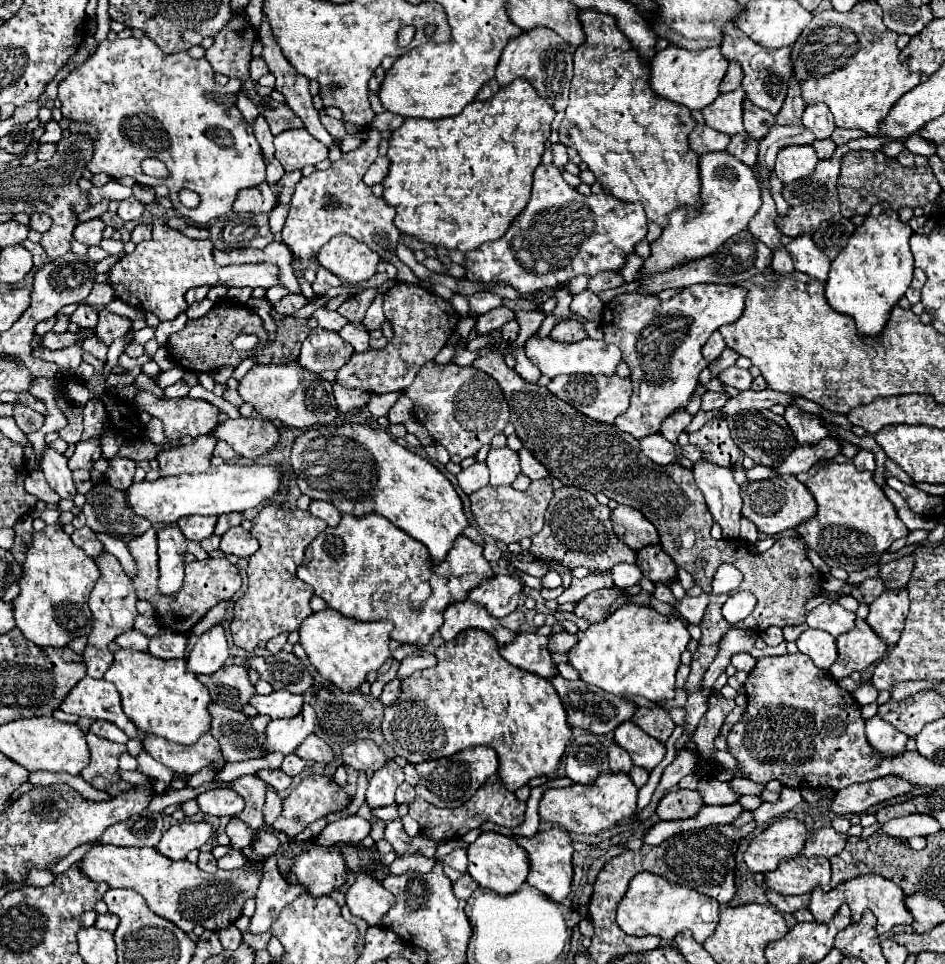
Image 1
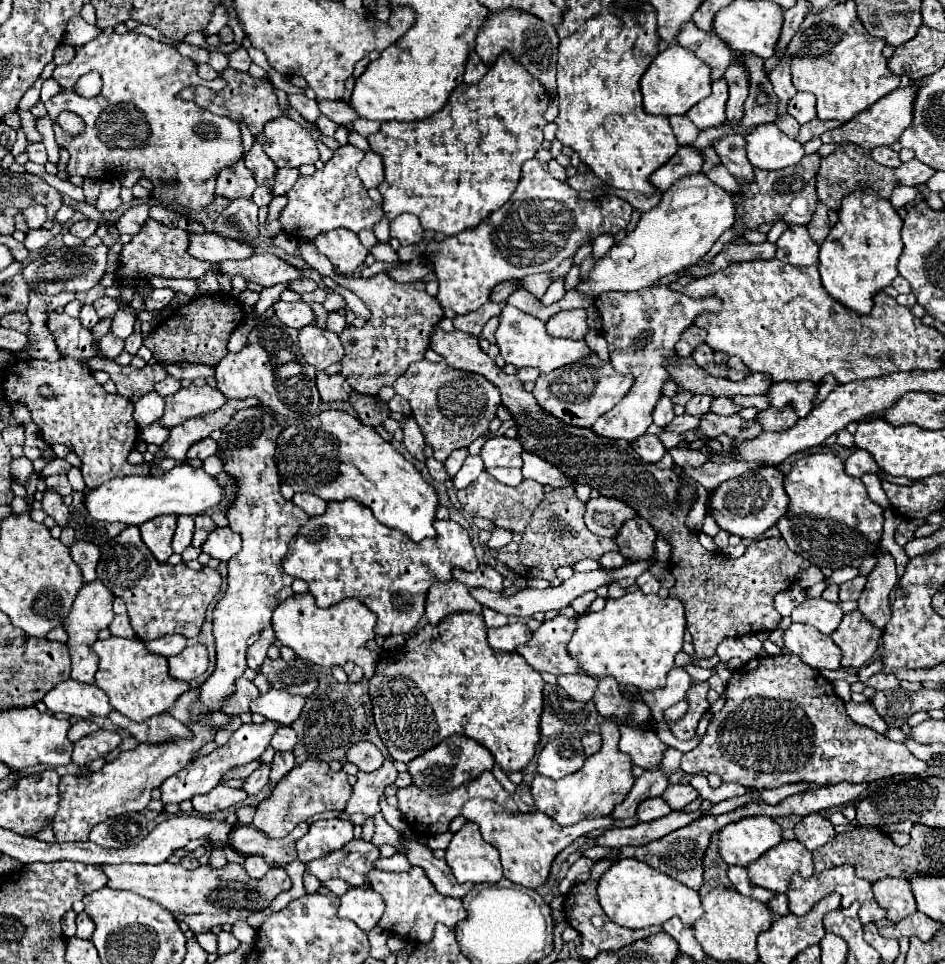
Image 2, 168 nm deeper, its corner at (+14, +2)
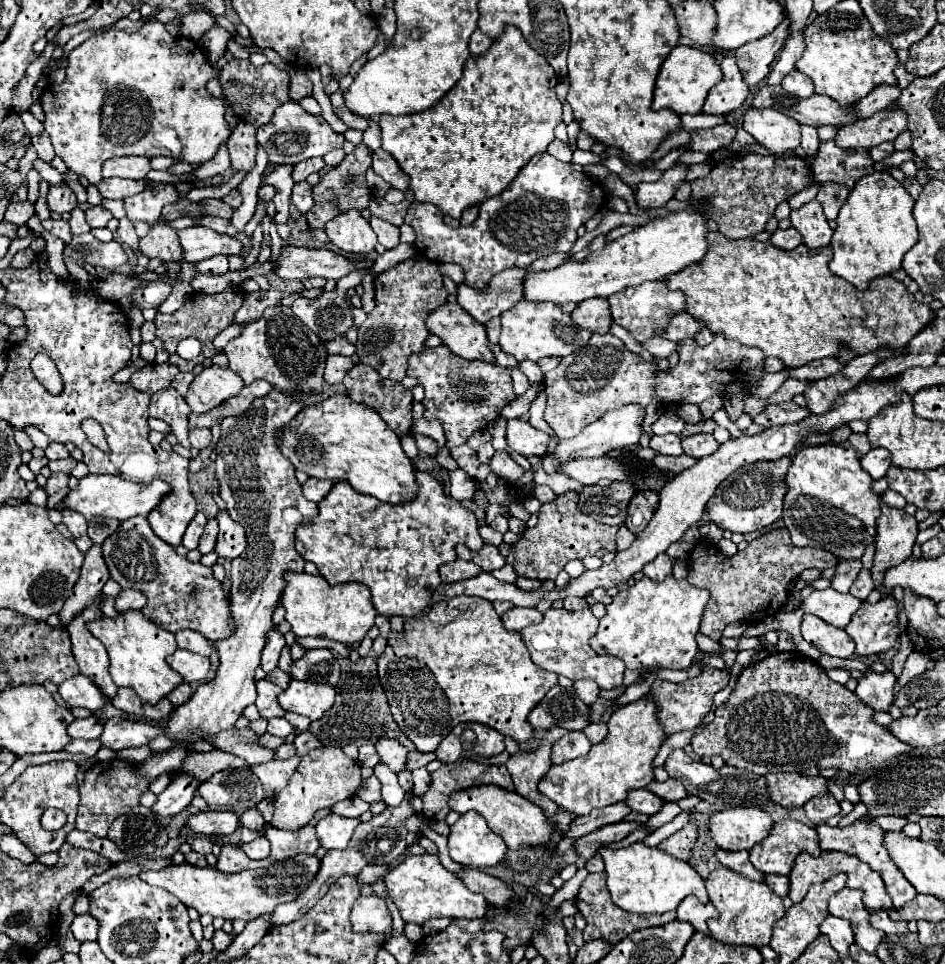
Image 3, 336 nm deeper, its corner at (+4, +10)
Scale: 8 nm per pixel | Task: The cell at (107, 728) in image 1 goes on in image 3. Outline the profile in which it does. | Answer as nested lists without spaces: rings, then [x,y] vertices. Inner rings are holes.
[[[88,716],[82,720],[74,720],[68,726],[68,734],[72,738],[82,738],[82,740],[94,740],[102,734],[102,722],[96,716]]]

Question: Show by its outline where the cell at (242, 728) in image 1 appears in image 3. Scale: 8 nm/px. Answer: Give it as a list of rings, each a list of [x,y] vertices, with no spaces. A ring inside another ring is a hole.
[[[180,684],[180,686],[176,686],[176,688],[168,694],[168,700],[170,700],[174,706],[180,706],[180,704],[188,702],[190,696],[192,696],[190,684]]]

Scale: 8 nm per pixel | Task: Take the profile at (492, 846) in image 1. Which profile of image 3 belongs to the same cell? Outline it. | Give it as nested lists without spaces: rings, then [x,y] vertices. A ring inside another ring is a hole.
[[[466,812],[450,826],[448,848],[454,862],[472,868],[498,866],[506,862],[508,854],[504,840],[488,828],[478,812]]]

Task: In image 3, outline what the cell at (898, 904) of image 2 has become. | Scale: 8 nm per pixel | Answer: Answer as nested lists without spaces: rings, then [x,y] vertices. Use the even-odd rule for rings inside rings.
[[[868,814],[862,816],[860,820],[856,820],[854,824],[846,826],[846,828],[830,828],[828,824],[824,824],[824,826],[818,826],[816,832],[820,836],[820,848],[822,850],[842,850],[842,852],[854,854],[860,860],[864,860],[866,864],[870,864],[870,868],[876,870],[882,876],[882,880],[886,884],[886,892],[890,894],[890,898],[894,902],[894,908],[902,908],[906,902],[916,898],[914,886],[910,882],[906,882],[906,878],[902,878],[902,872],[890,860],[890,854],[884,848],[884,830],[880,826],[876,826],[876,824],[870,824],[870,816]]]

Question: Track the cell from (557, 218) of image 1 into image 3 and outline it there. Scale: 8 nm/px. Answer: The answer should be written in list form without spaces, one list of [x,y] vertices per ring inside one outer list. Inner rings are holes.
[[[542,152],[534,156],[514,178],[510,188],[494,198],[488,198],[486,202],[480,204],[478,218],[470,226],[460,226],[460,228],[450,228],[442,220],[442,212],[436,206],[422,204],[422,202],[412,202],[408,212],[406,212],[406,224],[410,224],[416,232],[416,248],[420,254],[432,262],[454,262],[462,266],[464,270],[464,284],[474,288],[474,290],[486,290],[490,284],[490,278],[506,268],[518,266],[530,266],[534,260],[554,254],[554,252],[570,252],[570,248],[576,242],[576,230],[586,224],[596,210],[604,204],[604,198],[594,198],[594,180],[586,176],[584,172],[572,170],[570,164],[564,164],[556,160],[552,154]]]

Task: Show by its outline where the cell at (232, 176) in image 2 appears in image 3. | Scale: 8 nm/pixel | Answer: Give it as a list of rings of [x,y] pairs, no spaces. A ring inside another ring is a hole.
[[[238,122],[228,138],[228,154],[234,172],[252,172],[254,170],[254,156],[256,156],[256,128],[248,122]]]

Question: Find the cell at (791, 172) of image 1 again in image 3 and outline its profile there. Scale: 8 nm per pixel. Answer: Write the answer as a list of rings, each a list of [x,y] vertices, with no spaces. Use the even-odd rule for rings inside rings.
[[[750,108],[744,114],[742,128],[774,156],[782,156],[800,146],[800,124],[770,108]]]

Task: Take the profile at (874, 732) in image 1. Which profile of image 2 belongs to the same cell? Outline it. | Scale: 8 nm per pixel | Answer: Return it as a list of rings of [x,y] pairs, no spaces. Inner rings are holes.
[[[866,700],[866,702],[862,702],[862,704],[858,704],[858,702],[848,702],[846,704],[846,712],[848,712],[848,716],[856,722],[856,724],[862,724],[862,726],[868,726],[868,728],[872,728],[872,730],[876,730],[876,732],[884,732],[888,726],[886,726],[886,722],[876,714],[876,708],[872,706],[872,702],[870,700]]]

